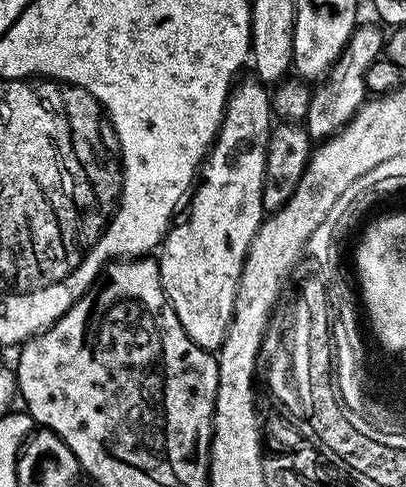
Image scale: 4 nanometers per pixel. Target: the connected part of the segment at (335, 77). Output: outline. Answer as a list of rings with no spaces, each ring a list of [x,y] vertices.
[[[360,24],[351,33],[347,46],[327,72],[326,78],[314,86],[309,103],[309,111],[305,118],[307,134],[311,138],[326,139],[344,129],[353,119],[353,115],[368,100],[369,92],[366,87],[366,72],[370,65],[381,57],[385,49],[385,33],[378,24]]]

